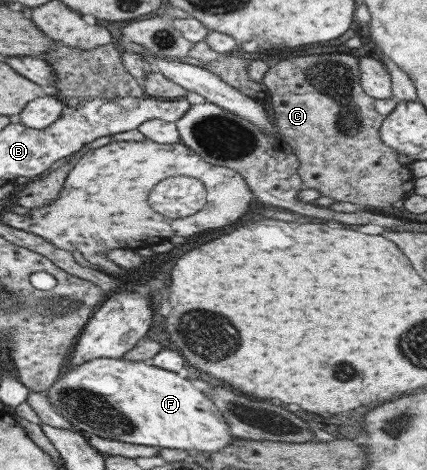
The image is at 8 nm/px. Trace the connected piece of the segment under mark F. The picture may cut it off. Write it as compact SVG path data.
M94 358L61 374L42 394L76 430L107 440L188 452L221 451L233 440L214 402L177 373L145 361Z

